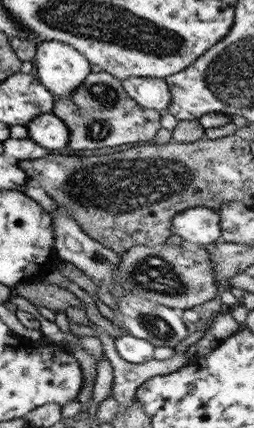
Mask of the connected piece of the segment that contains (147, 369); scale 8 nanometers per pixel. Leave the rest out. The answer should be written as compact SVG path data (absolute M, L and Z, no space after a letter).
M89 321L87 324L94 330L98 341L102 344L102 351L105 358L109 360L113 370L113 382L111 395L116 399L122 410L127 409L133 401L136 389L145 380L153 376L174 372L177 368L188 363L190 356L185 353L173 353L166 360L152 358L142 363L131 363L125 361L115 350L113 338L110 338L96 323Z

